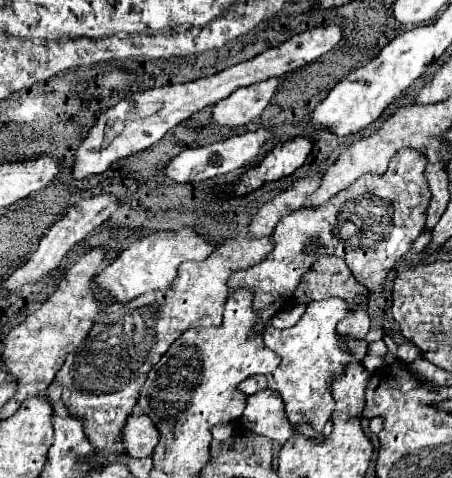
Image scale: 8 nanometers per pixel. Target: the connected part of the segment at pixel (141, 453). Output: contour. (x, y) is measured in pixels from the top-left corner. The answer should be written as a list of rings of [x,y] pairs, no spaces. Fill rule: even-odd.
[[[133,415],[123,427],[123,443],[129,457],[143,459],[149,457],[157,447],[159,431],[147,415]]]

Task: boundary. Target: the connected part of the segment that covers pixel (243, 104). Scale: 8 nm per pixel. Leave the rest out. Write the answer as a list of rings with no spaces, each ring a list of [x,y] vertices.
[[[277,79],[261,81],[251,87],[241,87],[233,91],[225,101],[219,101],[213,107],[211,123],[223,125],[223,127],[239,127],[253,121],[273,97],[277,89]]]

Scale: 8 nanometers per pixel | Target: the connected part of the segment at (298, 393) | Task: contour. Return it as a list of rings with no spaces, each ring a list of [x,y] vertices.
[[[329,297],[323,301],[311,301],[301,321],[289,329],[275,329],[269,325],[263,333],[263,341],[281,357],[281,365],[269,375],[251,375],[239,385],[239,389],[245,395],[253,395],[261,389],[279,391],[285,401],[287,419],[291,423],[309,423],[319,433],[335,409],[331,383],[351,361],[355,361],[351,349],[341,345],[341,335],[337,333],[337,323],[349,317],[353,309],[355,303],[347,303],[341,297]]]

